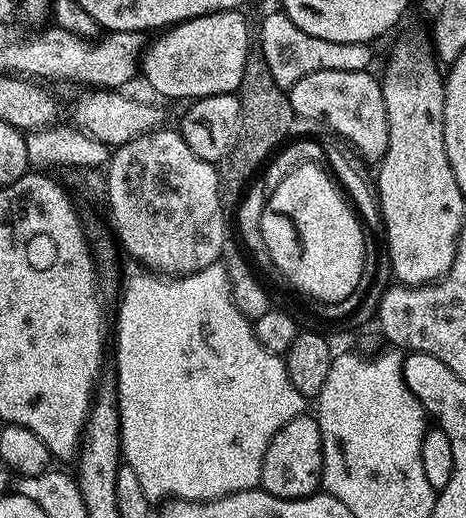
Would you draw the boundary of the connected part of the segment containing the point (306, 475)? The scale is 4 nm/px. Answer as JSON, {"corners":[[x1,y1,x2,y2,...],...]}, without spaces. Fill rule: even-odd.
{"corners":[[303,415,284,423,284,427,270,437,268,451,264,451,261,488,280,499,300,499,319,492,321,483,322,432,317,416]]}

